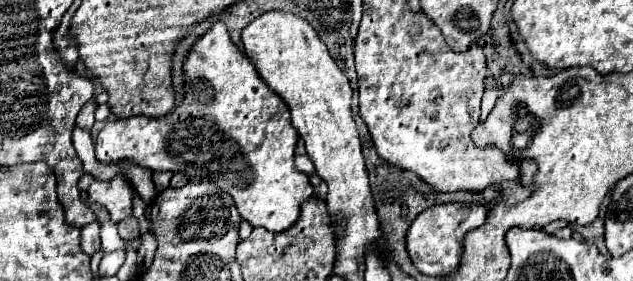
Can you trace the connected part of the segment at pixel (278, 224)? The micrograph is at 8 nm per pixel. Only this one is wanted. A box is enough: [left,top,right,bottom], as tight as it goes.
[95,21,319,233]

